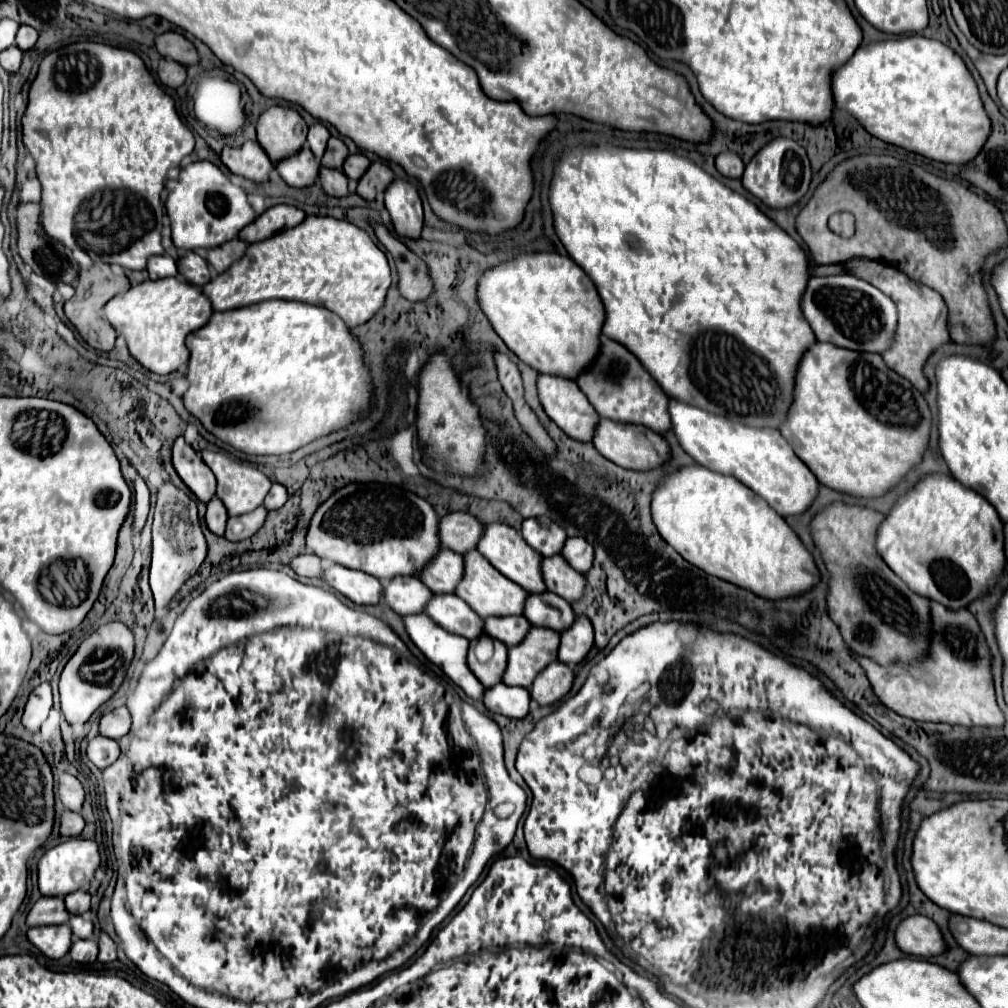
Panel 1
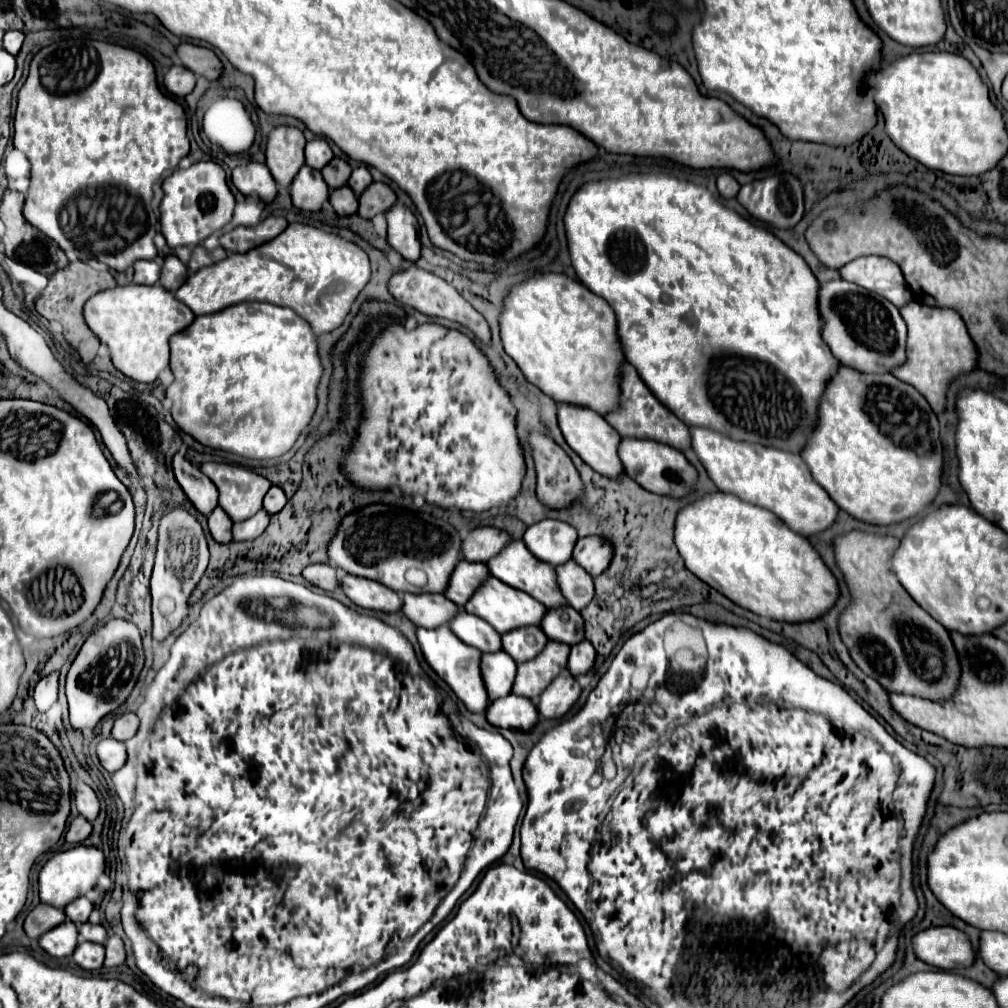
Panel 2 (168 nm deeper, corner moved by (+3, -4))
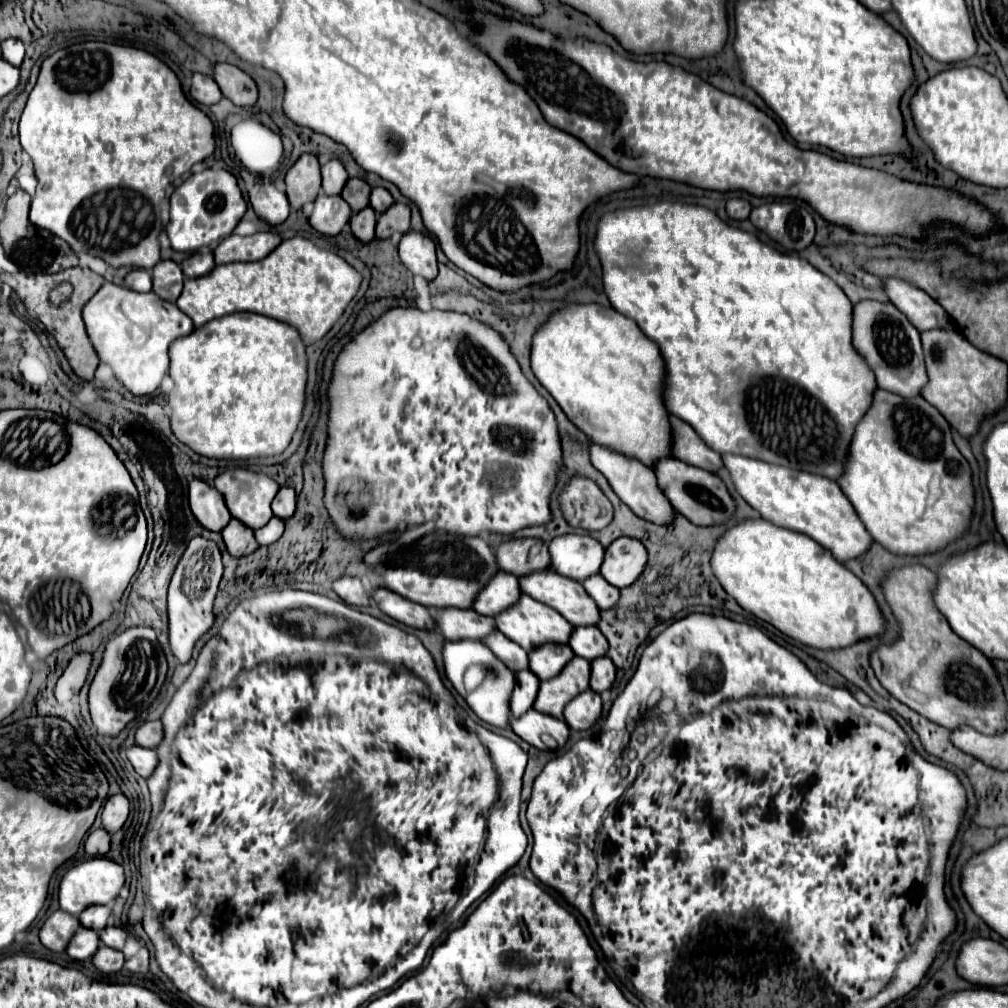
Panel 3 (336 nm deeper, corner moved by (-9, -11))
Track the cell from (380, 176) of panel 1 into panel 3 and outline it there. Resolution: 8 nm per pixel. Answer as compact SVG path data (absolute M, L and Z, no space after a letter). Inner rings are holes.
M398 202L390 212L384 212L384 216L378 216L376 238L390 238L396 232L398 234L410 232L410 208Z

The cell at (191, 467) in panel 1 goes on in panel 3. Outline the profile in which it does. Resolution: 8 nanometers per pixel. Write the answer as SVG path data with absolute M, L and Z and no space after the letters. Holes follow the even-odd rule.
M202 480L190 482L190 510L210 532L222 532L222 528L232 520L220 492Z

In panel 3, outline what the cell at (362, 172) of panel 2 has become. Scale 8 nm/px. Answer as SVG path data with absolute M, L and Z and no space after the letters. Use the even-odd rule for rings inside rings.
M374 188L374 190L372 190L370 206L376 210L376 214L386 212L392 204L394 204L394 198L390 196L390 192L388 192L388 190L384 190L384 188Z

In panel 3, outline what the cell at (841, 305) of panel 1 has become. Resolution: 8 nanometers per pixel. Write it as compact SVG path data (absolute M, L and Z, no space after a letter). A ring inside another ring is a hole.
M862 300L854 304L854 346L874 370L878 388L896 392L904 398L920 396L928 382L920 332L912 328L908 318L894 304L876 300Z

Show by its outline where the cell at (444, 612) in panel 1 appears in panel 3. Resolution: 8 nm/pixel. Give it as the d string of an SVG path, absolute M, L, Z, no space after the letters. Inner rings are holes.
M500 632L490 634L490 636L484 640L484 644L486 644L504 664L508 664L508 668L512 668L514 672L526 670L528 664L530 664L528 652L526 652L524 648L520 648L516 642L508 640L508 638L506 638L504 634L500 634Z

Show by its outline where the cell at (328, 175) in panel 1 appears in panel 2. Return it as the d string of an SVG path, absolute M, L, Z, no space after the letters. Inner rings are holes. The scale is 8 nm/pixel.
M348 185L330 191L330 199L328 201L330 201L330 205L334 207L334 211L338 215L354 215L356 209L358 209L358 199L356 199L354 191Z

